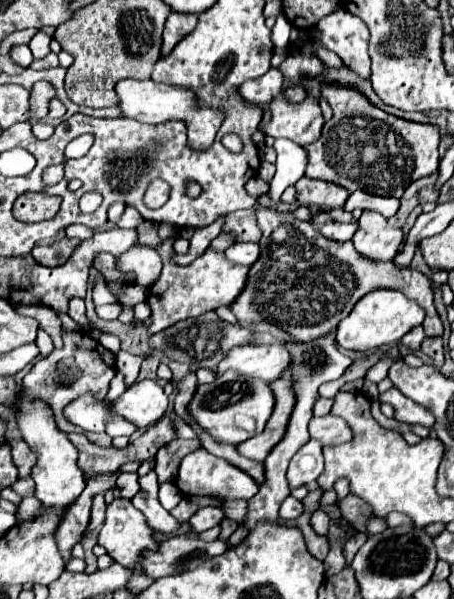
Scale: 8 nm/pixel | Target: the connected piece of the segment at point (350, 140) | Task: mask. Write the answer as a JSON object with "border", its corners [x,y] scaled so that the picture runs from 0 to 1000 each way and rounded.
{"border":[[[714,142],[709,162],[727,172],[736,192],[714,205],[705,232],[670,249],[678,255],[678,279],[709,275],[709,295],[722,302],[767,319],[797,316],[881,332],[907,302],[965,285],[965,212],[855,192],[780,149]]]}

